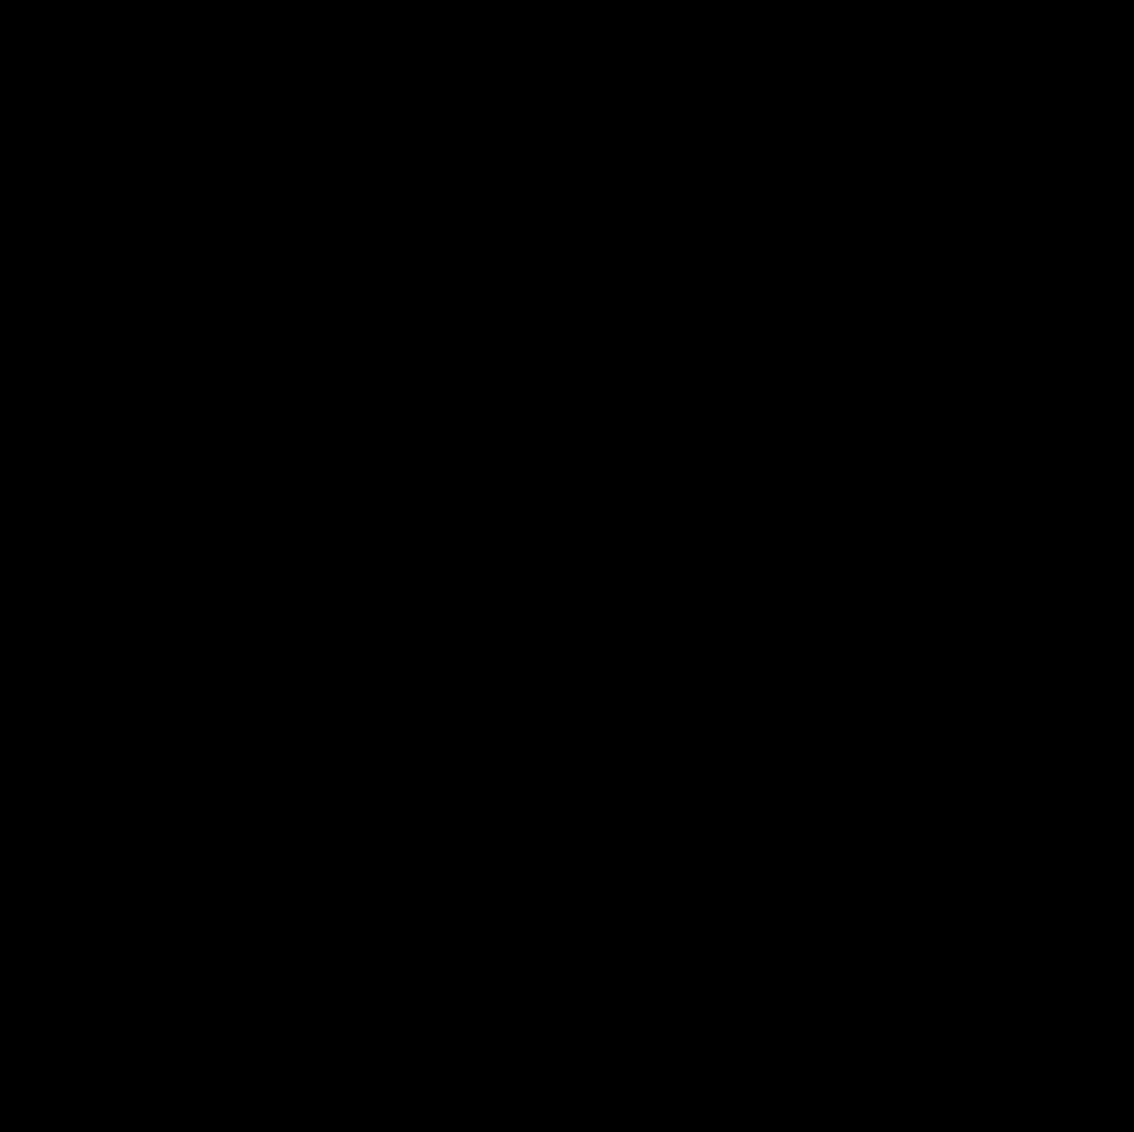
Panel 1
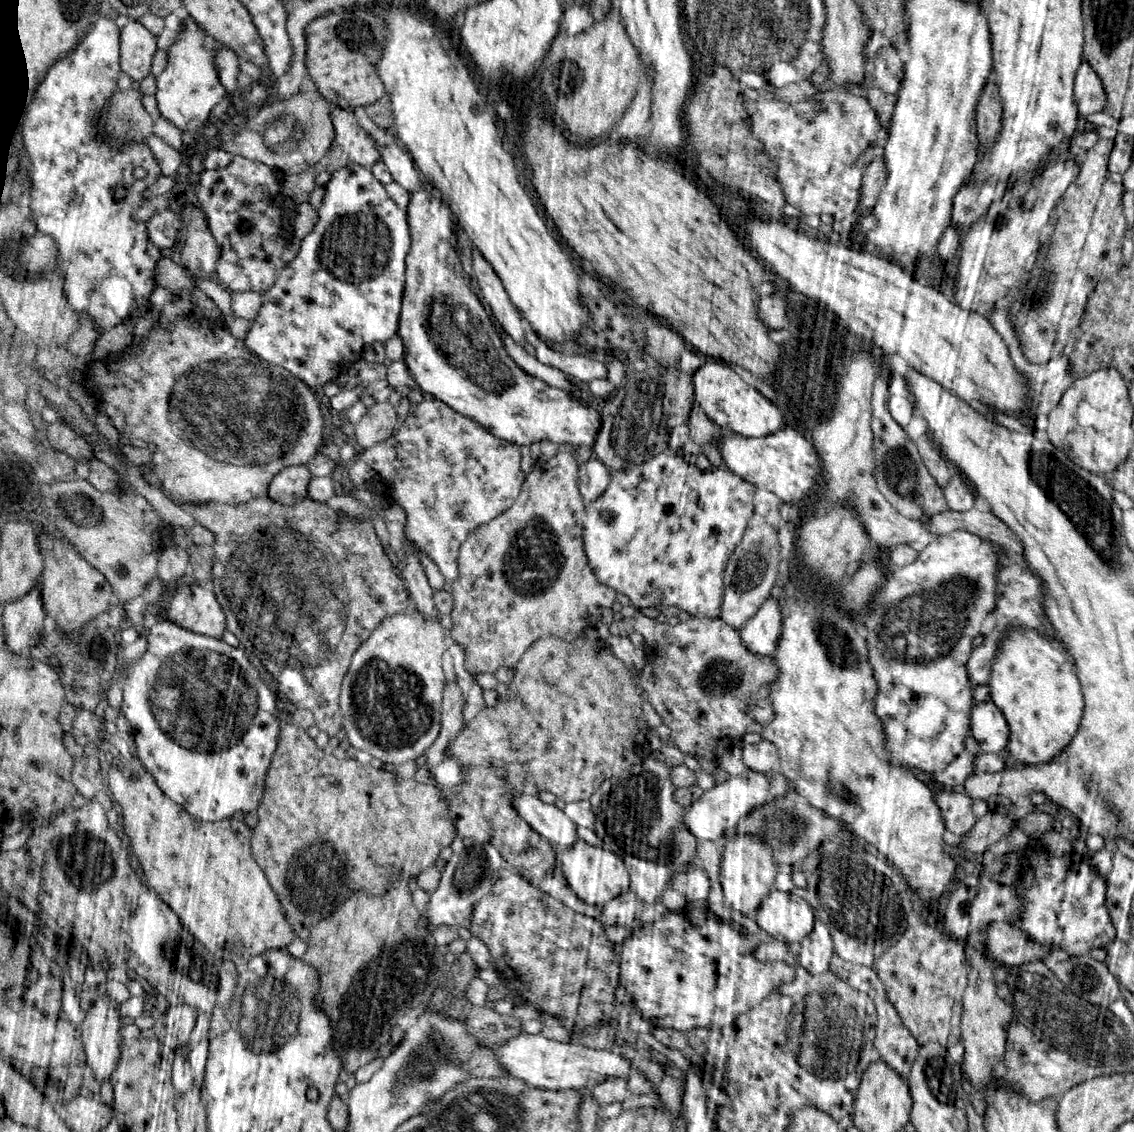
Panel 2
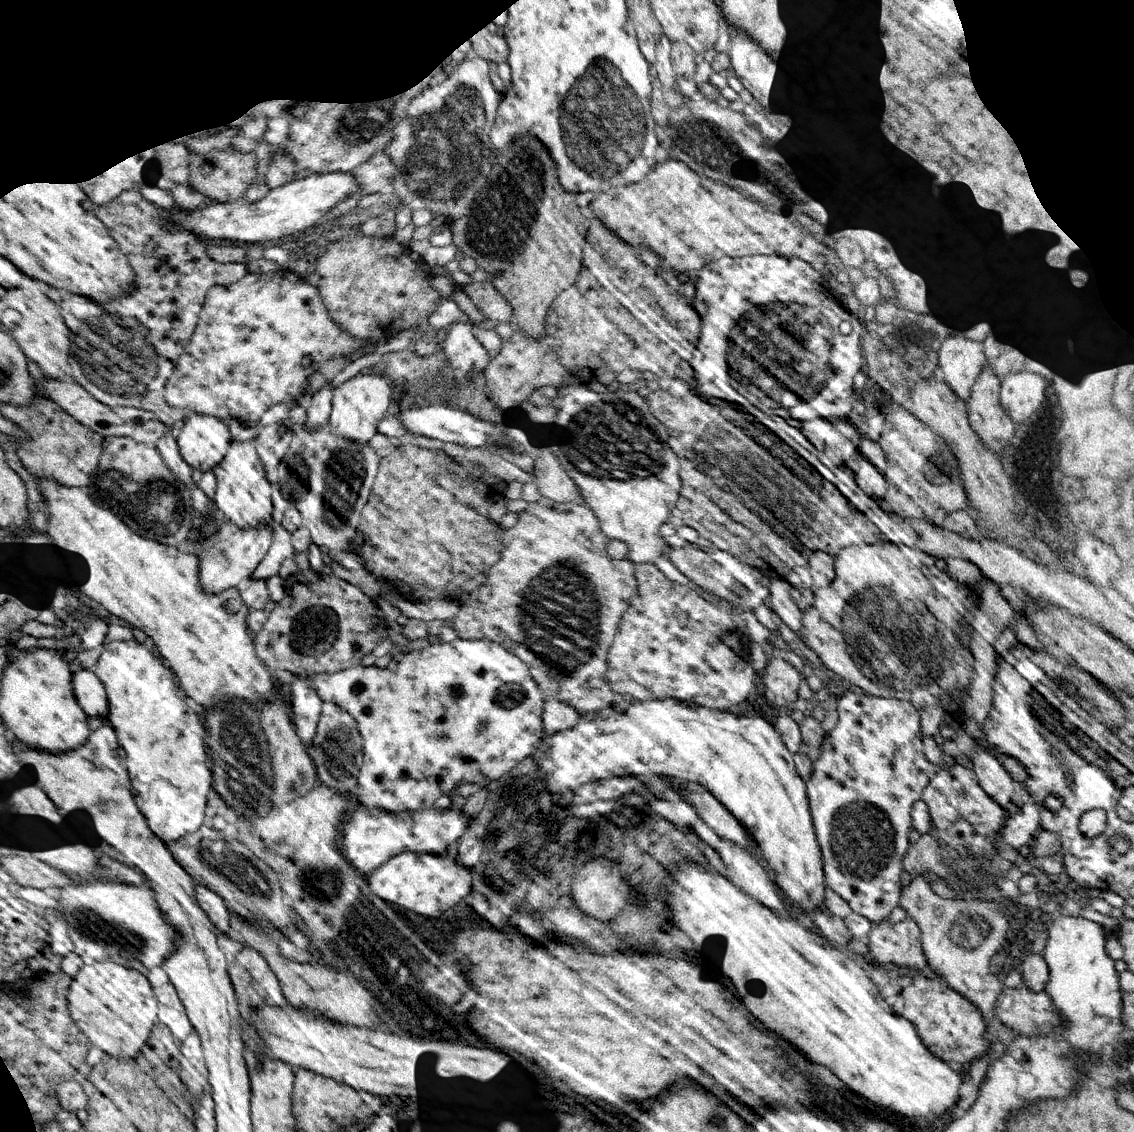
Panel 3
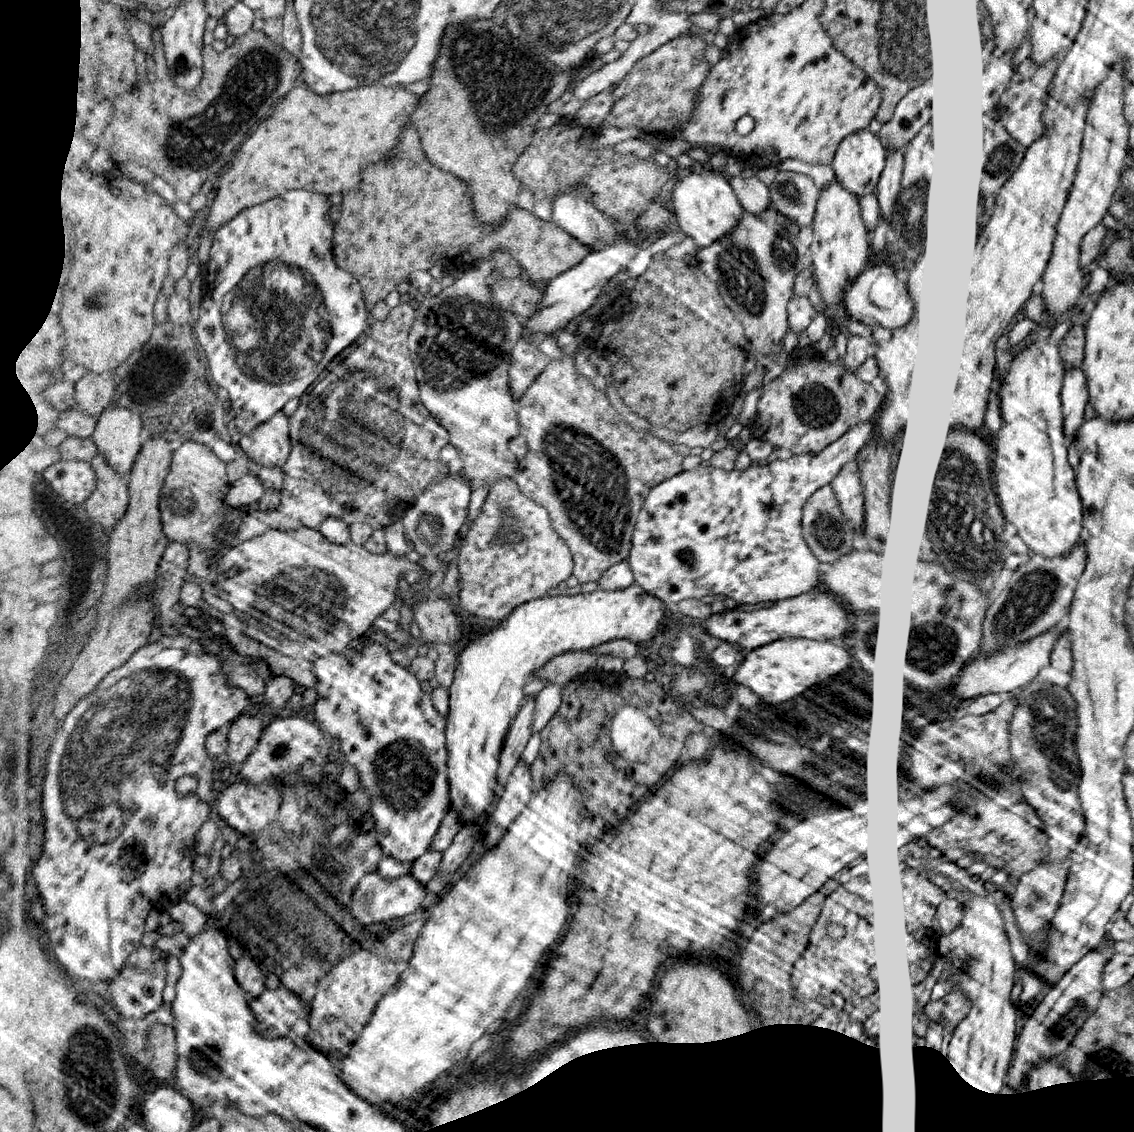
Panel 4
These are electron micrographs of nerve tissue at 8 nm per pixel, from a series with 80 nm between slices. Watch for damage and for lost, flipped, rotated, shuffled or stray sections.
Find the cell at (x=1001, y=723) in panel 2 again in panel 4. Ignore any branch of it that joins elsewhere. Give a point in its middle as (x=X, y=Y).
(x=1075, y=397)

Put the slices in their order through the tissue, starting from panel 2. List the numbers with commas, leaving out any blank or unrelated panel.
2, 3, 4

